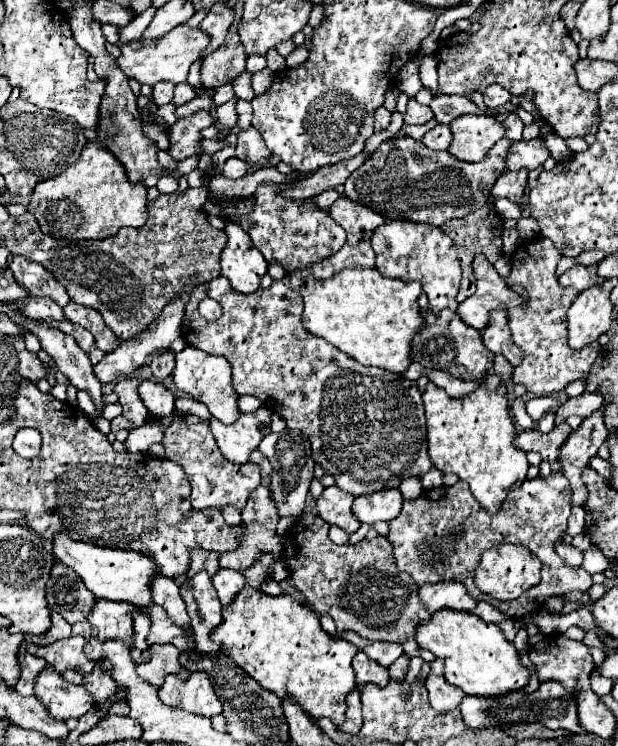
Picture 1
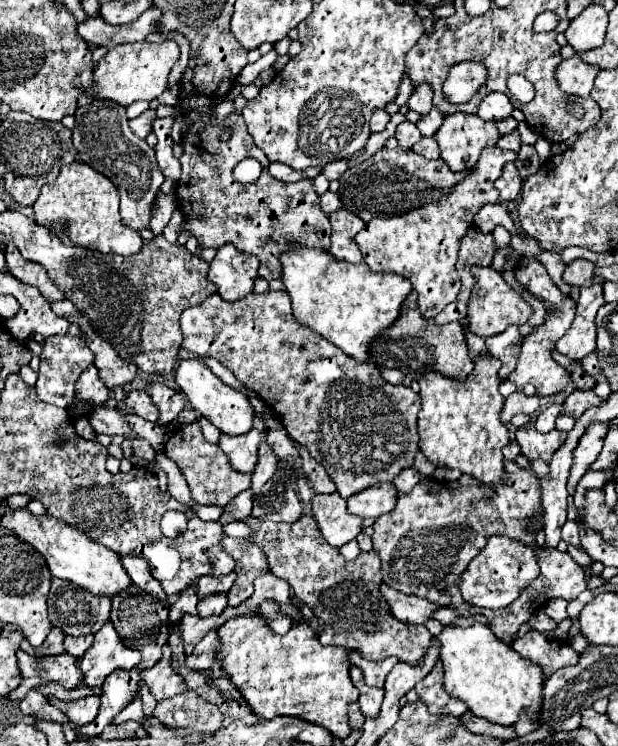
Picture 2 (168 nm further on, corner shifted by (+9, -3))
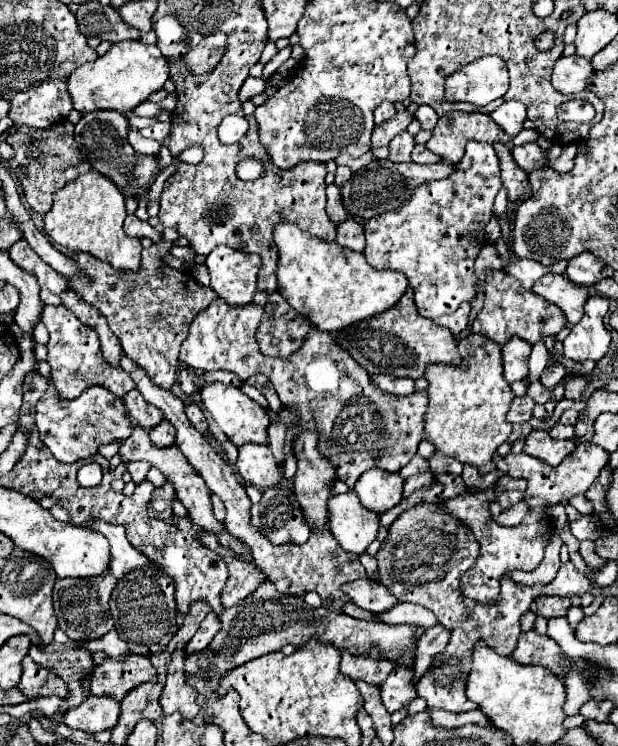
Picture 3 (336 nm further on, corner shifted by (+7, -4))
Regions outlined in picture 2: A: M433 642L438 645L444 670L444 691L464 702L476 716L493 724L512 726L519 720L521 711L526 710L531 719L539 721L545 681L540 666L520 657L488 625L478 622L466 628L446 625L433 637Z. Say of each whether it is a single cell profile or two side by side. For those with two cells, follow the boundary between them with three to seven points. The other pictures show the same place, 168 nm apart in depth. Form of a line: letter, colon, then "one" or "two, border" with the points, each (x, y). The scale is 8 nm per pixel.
A: one

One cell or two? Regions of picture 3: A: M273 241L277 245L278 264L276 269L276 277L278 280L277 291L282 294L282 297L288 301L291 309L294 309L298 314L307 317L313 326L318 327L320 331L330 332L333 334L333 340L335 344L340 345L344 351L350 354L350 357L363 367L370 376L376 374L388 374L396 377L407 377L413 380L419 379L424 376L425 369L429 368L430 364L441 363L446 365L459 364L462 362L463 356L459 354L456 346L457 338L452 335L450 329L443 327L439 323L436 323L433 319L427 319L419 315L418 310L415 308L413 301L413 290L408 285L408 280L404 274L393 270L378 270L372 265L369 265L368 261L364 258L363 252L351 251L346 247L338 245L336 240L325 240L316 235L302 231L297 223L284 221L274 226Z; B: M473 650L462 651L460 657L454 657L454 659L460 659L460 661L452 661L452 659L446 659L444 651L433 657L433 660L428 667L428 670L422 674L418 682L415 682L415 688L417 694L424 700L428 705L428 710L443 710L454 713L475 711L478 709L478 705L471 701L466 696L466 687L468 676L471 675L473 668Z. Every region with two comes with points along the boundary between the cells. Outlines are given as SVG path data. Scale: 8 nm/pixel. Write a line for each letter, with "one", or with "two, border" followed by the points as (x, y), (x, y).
A: two, border (408, 285), (390, 308), (349, 324), (332, 333)
B: one

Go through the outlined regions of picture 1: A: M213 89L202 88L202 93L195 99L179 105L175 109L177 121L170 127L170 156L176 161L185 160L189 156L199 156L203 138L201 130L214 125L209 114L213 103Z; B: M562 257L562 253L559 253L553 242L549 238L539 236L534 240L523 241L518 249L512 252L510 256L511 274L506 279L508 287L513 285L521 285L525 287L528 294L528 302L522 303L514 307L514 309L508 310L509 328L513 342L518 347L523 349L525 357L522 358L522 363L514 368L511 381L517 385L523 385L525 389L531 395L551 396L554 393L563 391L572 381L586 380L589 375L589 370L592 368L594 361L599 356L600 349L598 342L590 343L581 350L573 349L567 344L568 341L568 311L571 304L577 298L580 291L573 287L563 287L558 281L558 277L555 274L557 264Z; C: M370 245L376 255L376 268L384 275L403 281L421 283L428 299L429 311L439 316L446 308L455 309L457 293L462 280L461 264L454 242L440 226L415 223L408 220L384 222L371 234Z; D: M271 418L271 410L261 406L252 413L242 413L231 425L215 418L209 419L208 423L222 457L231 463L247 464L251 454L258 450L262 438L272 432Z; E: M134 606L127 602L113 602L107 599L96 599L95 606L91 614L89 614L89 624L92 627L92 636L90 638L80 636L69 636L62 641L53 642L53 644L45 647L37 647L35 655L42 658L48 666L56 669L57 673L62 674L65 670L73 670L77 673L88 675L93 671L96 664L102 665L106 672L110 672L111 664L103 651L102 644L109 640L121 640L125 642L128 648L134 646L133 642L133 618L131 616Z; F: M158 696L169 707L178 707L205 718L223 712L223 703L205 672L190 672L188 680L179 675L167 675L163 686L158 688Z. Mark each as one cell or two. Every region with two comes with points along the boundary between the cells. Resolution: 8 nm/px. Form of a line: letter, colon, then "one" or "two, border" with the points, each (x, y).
A: two, border (208, 110), (199, 109), (178, 118)
B: one
C: one
D: one
E: two, border (87, 639), (83, 651), (95, 664)
F: one

